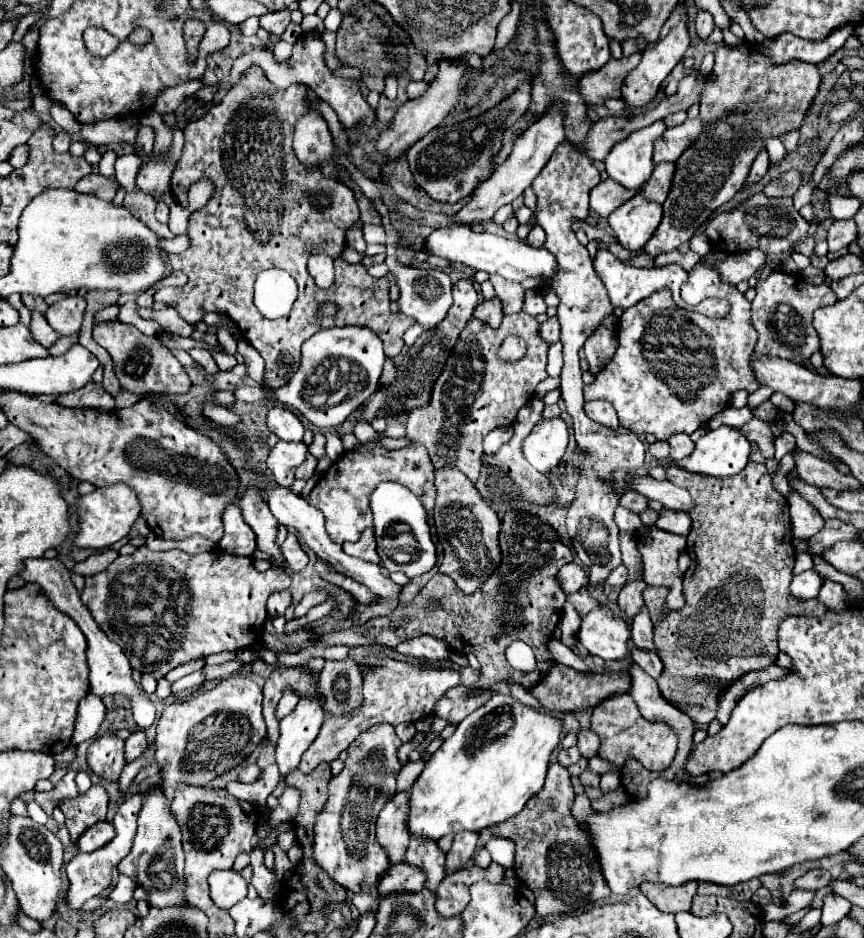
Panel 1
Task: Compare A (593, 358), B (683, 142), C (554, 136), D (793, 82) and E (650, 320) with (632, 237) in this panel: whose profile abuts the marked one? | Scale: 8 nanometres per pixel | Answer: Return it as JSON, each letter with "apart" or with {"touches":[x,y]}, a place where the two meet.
{"A":"apart","B":"apart","C":"apart","D":{"touches":[657,226]},"E":"apart"}

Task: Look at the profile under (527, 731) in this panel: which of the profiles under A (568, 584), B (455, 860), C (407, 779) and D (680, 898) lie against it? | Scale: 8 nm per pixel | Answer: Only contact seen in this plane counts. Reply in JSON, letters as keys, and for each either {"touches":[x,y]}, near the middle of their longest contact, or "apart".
{"A":"apart","B":{"touches":[465,830]},"C":{"touches":[419,775]},"D":"apart"}

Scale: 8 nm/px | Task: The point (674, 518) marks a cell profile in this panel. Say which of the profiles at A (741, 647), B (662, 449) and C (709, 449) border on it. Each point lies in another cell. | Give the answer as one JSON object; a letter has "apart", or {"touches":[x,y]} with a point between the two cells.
{"A":{"touches":[691,524]},"B":"apart","C":"apart"}

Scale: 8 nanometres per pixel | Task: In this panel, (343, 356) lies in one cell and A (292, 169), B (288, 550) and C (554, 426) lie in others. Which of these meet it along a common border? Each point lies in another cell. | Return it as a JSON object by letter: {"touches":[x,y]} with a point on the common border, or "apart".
{"A":{"touches":[325,329]},"B":"apart","C":"apart"}

